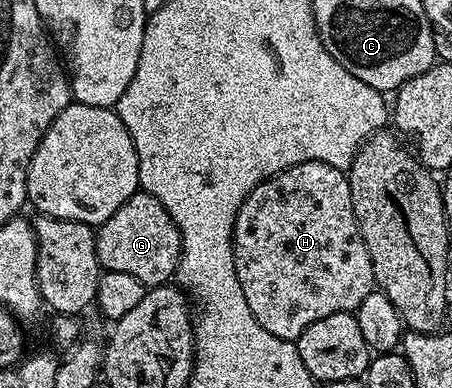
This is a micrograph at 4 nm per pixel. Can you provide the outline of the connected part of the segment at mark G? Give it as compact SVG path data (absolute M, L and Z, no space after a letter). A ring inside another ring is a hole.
M140 189L136 191L127 202L119 205L119 209L115 209L115 213L111 213L111 217L107 217L107 221L99 224L95 234L97 260L101 262L104 270L131 273L131 277L136 277L146 289L166 286L176 276L177 266L181 260L181 234L175 221L171 221L171 213L167 213L167 209L159 205L159 201L151 197L151 193Z

